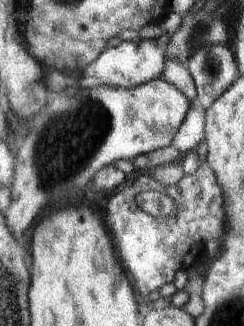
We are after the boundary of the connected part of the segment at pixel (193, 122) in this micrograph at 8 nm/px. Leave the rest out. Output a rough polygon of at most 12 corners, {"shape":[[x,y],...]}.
{"shape":[[191,101],[171,145],[181,154],[204,141],[205,110]]}

